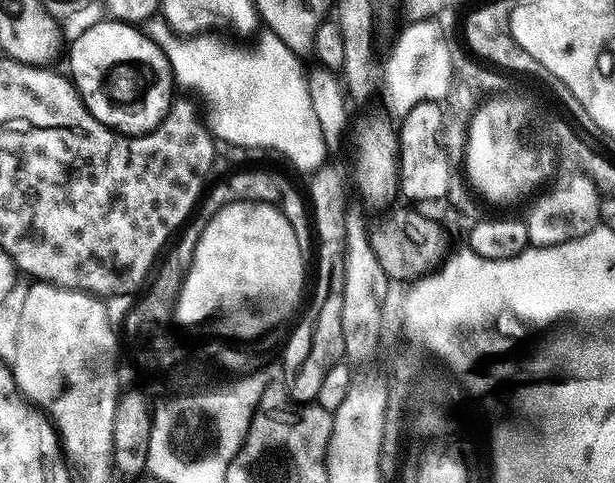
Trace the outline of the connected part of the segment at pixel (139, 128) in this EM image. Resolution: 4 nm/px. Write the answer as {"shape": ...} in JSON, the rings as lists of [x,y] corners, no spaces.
{"shape":[[[108,19],[105,23],[96,23],[93,27],[86,28],[73,43],[71,40],[70,50],[66,55],[66,67],[70,72],[70,78],[77,93],[80,94],[81,101],[90,109],[90,113],[93,117],[98,121],[102,121],[102,125],[111,127],[112,130],[118,131],[122,135],[146,135],[148,132],[153,131],[154,128],[168,116],[168,110],[174,98],[174,92],[172,92],[172,87],[174,88],[172,70],[168,64],[168,58],[164,56],[164,50],[161,49],[159,42],[152,40],[139,26],[138,28],[131,27],[128,23],[119,23],[116,19]]]}

